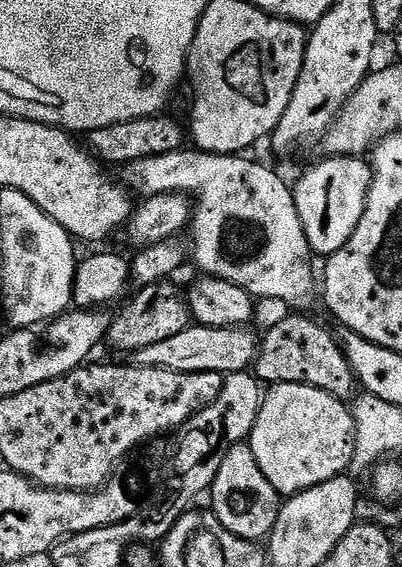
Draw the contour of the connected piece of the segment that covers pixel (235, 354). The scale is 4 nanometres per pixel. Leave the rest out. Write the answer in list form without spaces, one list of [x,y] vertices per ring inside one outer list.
[[[191,324],[190,328],[180,331],[180,335],[172,335],[172,339],[164,339],[164,343],[152,343],[152,347],[144,347],[133,354],[133,364],[139,367],[152,369],[171,369],[177,373],[220,373],[229,375],[232,373],[245,373],[255,364],[260,352],[260,341],[250,334],[246,327],[221,329],[220,327],[208,327],[207,325]]]

